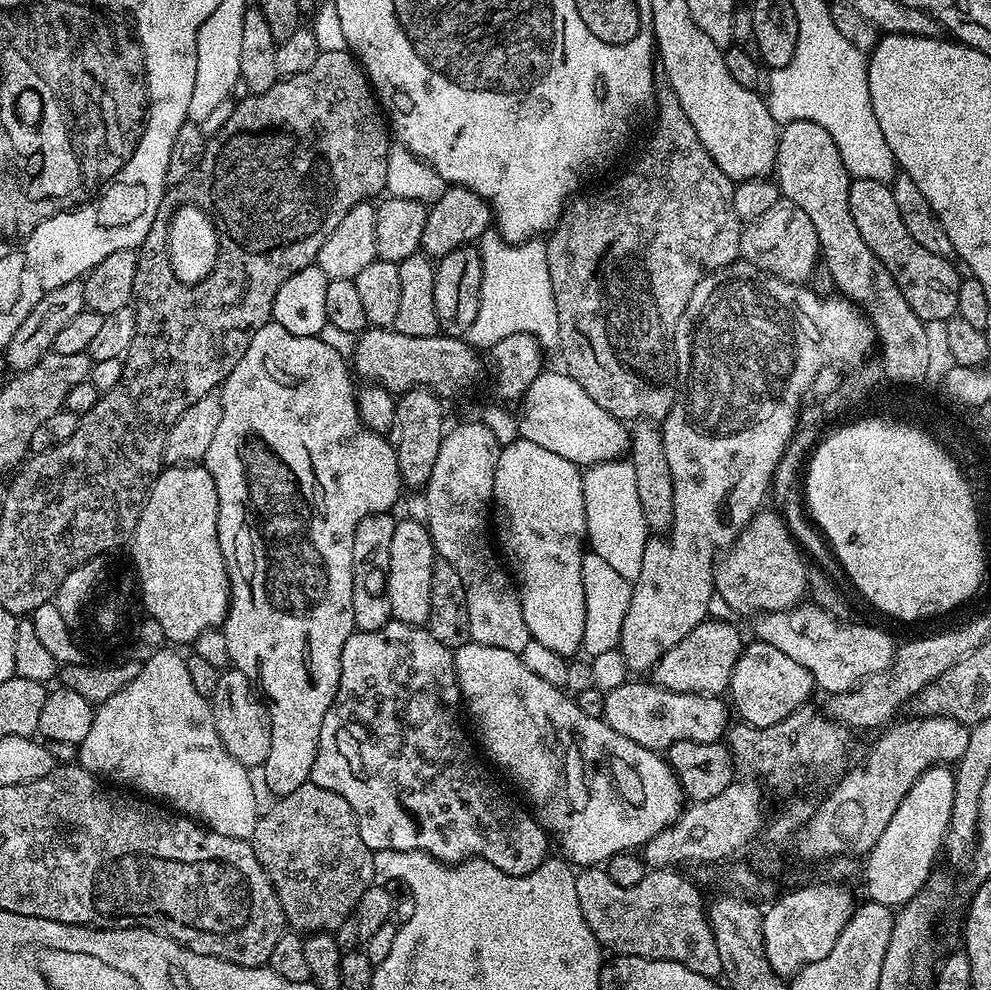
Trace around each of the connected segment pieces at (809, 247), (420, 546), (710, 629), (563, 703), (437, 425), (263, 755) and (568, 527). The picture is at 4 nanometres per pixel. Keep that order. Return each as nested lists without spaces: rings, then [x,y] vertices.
[[[781,198],[777,204],[770,206],[762,218],[758,218],[753,224],[744,224],[740,234],[740,256],[762,272],[768,272],[777,276],[779,280],[787,280],[790,284],[803,285],[811,278],[822,253],[818,234],[814,234],[814,222],[810,222],[810,214],[798,210],[794,202]]]
[[[409,518],[397,519],[394,538],[390,538],[388,597],[392,619],[407,624],[427,625],[430,614],[430,578],[438,557],[427,527]]]
[[[707,618],[686,638],[679,640],[666,654],[662,654],[650,669],[651,683],[671,692],[689,692],[699,696],[720,696],[732,683],[732,667],[744,650],[745,641],[740,632],[724,620]]]
[[[469,642],[455,649],[454,670],[458,678],[458,686],[467,719],[468,716],[472,719],[472,724],[476,727],[477,734],[480,735],[479,747],[483,751],[485,748],[489,756],[487,759],[489,761],[492,759],[524,791],[524,796],[528,799],[529,804],[527,807],[532,815],[543,826],[544,831],[554,837],[555,843],[556,840],[560,843],[561,850],[565,852],[561,853],[573,865],[600,866],[611,856],[617,856],[620,852],[643,849],[647,840],[654,838],[654,834],[658,834],[663,828],[673,824],[679,818],[680,813],[684,811],[686,797],[683,788],[680,787],[680,780],[672,772],[667,759],[659,751],[638,746],[638,742],[630,742],[630,738],[622,738],[622,734],[618,734],[618,730],[610,730],[610,726],[603,718],[589,718],[584,711],[578,710],[575,699],[569,698],[561,689],[550,686],[550,682],[538,678],[538,674],[530,674],[530,670],[526,670],[526,662],[522,662],[519,652],[498,650],[498,646],[482,646],[475,642]]]
[[[410,387],[408,391],[399,393],[396,400],[396,422],[394,425],[394,447],[398,458],[398,470],[403,487],[408,490],[420,490],[430,478],[430,470],[434,470],[434,461],[438,458],[438,450],[444,441],[446,425],[444,425],[444,408],[441,397],[428,387]]]
[[[234,667],[221,671],[218,686],[214,686],[214,694],[210,698],[210,703],[218,738],[227,752],[243,768],[249,769],[264,765],[270,754],[272,723],[267,704],[253,688],[246,674],[242,674]]]
[[[516,438],[508,443],[501,447],[494,470],[494,536],[499,551],[508,555],[510,568],[512,563],[511,571],[515,583],[519,585],[522,618],[526,620],[529,637],[547,649],[554,650],[554,654],[572,658],[581,651],[586,630],[586,594],[583,593],[582,582],[582,562],[588,531],[584,478],[579,471],[574,470],[569,460],[558,458],[558,454],[553,454],[534,442]]]

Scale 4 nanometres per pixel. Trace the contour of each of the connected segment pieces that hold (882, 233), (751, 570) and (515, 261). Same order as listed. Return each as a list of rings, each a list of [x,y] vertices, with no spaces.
[[[853,179],[850,186],[850,214],[853,215],[866,246],[874,250],[878,262],[882,262],[882,266],[890,270],[894,282],[898,282],[914,314],[918,314],[918,318],[925,322],[951,320],[956,315],[958,306],[961,273],[956,273],[957,265],[949,257],[930,254],[930,250],[922,250],[922,246],[918,246],[918,242],[910,238],[906,222],[902,222],[902,214],[898,214],[891,187],[873,180]]]
[[[759,515],[759,519],[755,519],[747,530],[748,532],[742,533],[744,540],[737,537],[732,547],[723,553],[724,560],[722,556],[715,561],[715,591],[719,599],[721,596],[725,606],[740,616],[748,616],[751,612],[756,612],[755,614],[782,612],[796,607],[805,599],[808,592],[810,568],[801,549],[788,532],[787,526],[779,515]]]
[[[495,230],[480,235],[478,247],[482,258],[482,294],[478,302],[478,318],[474,318],[474,326],[470,326],[466,337],[472,348],[488,350],[500,339],[512,334],[532,336],[544,350],[555,349],[559,345],[558,310],[554,290],[550,286],[544,246],[545,241],[540,238],[511,244]]]

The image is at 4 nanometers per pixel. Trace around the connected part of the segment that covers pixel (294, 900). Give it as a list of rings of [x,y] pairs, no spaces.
[[[311,782],[279,797],[272,809],[257,819],[250,843],[258,862],[270,878],[272,889],[284,911],[287,927],[297,934],[335,934],[344,920],[355,913],[356,904],[362,894],[373,887],[375,880],[372,879],[378,873],[377,857],[366,846],[366,842],[362,842],[362,834],[358,834],[358,822],[350,810],[350,802],[334,794],[334,790],[322,790],[322,786]]]

